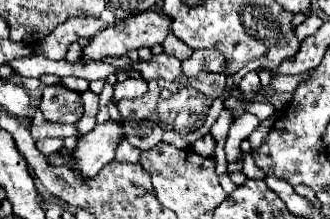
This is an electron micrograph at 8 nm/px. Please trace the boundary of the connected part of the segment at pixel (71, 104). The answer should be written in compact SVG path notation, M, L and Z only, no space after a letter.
M61 84L47 86L43 90L43 98L39 104L45 120L59 124L75 124L83 116L83 100L81 94L69 90Z

